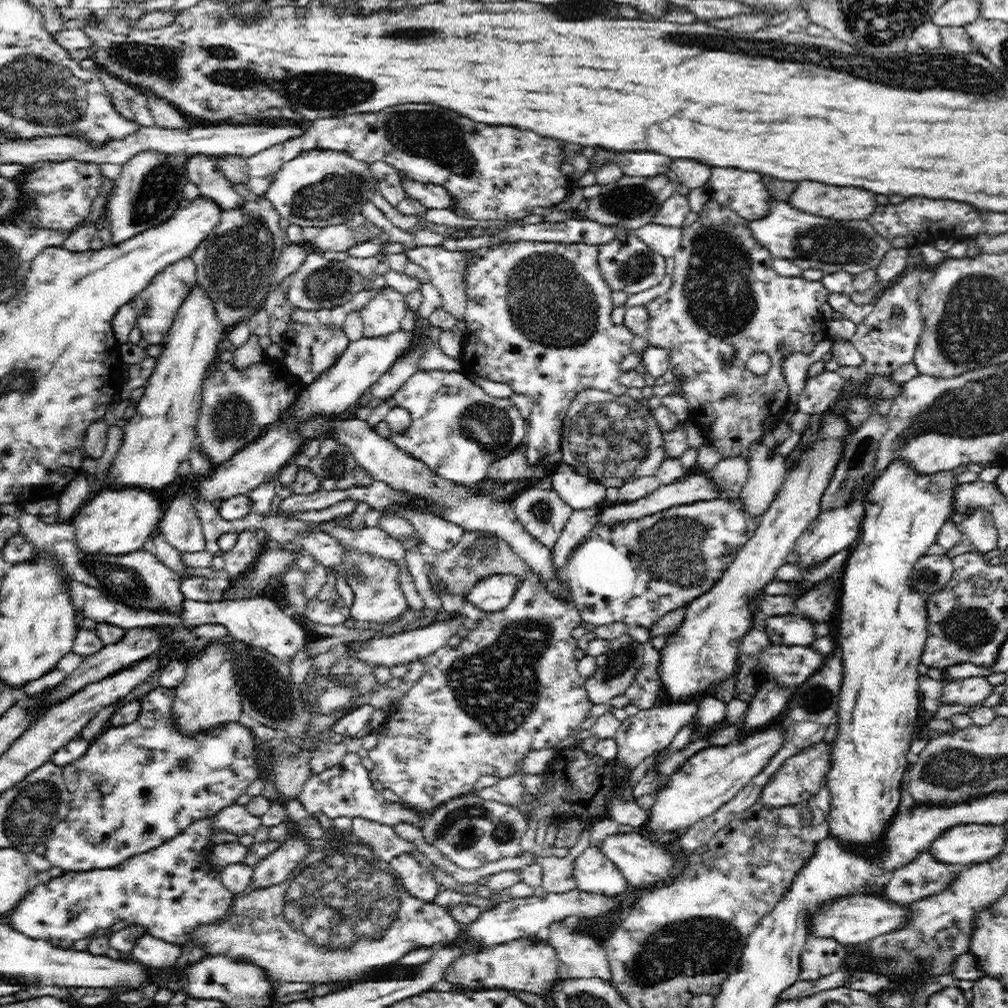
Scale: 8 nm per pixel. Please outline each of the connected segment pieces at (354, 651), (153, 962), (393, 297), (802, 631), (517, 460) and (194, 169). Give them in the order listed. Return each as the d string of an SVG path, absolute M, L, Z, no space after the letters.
M459 614L458 617L453 617L446 621L439 621L432 625L407 632L396 633L391 637L377 636L368 640L354 641L351 643L349 654L353 658L357 658L365 663L367 662L373 668L377 666L392 668L392 666L400 666L400 664L411 664L412 662L416 662L416 660L430 656L439 648L448 645L448 639L454 636L458 629L464 628L463 623L461 623L461 617L463 616Z
M150 934L140 936L130 952L136 962L148 969L175 968L182 956L182 945L172 944Z
M384 287L359 310L360 318L364 323L364 337L377 337L386 333L393 333L400 329L402 318L410 310L408 302L403 293L394 288Z
M788 614L769 617L765 629L773 645L808 647L817 639L814 627L810 620Z
M523 443L518 448L514 448L514 451L505 458L490 464L485 479L500 481L502 485L523 479L531 479L532 468L528 466L526 457Z
M203 154L188 155L186 172L188 181L200 189L201 196L214 201L220 208L230 209L246 202L232 187L232 183L225 177L213 157Z

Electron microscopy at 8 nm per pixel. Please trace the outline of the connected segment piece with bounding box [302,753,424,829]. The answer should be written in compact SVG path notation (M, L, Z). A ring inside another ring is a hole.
M348 753L342 759L340 764L313 774L306 780L302 788L302 804L306 810L314 814L322 812L331 819L346 816L351 819L365 818L386 826L396 826L400 822L414 824L420 829L424 826L424 820L418 814L414 814L412 808L404 806L401 802L386 801L381 791L374 789L372 772L362 766L361 757L357 753Z

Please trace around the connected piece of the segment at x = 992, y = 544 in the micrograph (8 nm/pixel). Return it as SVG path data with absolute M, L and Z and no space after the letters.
M977 509L966 516L960 517L957 528L962 531L966 543L982 553L998 550L998 529L994 518L988 511Z

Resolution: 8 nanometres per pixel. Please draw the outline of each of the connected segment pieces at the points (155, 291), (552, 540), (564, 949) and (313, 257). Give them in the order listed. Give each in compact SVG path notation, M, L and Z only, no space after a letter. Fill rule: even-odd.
M191 257L179 260L175 265L172 264L157 274L149 282L148 287L132 300L138 313L137 327L140 329L141 338L147 340L149 344L162 345L166 343L166 336L168 336L178 310L197 285L197 268Z
M528 486L517 493L512 508L525 529L542 545L552 549L558 543L573 509L553 490Z
M563 922L550 924L544 935L558 954L558 980L600 978L612 981L608 956L602 945L578 931L568 932Z
M312 252L306 256L302 266L288 277L284 286L287 299L294 306L302 310L322 310L348 302L354 294L364 290L362 280L360 273L348 268L345 261L328 260L323 253Z

